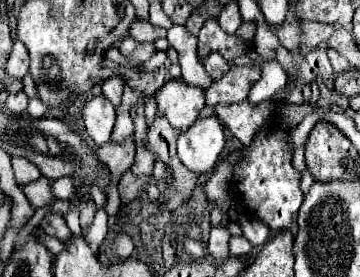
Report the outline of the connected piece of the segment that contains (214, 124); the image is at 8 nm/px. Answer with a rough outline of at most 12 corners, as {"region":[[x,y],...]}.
{"region":[[217,116],[179,134],[179,160],[211,172],[225,152]]}

